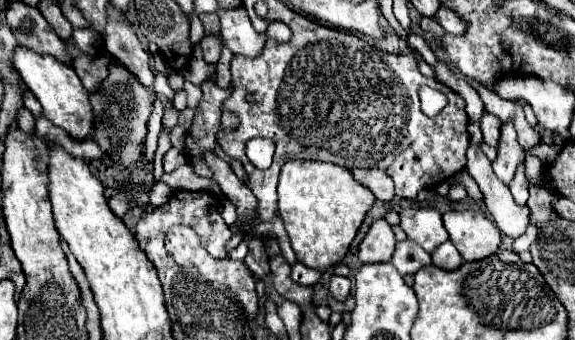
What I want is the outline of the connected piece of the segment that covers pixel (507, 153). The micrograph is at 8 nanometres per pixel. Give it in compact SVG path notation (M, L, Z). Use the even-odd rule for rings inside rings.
M502 124L502 136L498 144L498 158L494 160L496 176L508 186L516 174L516 168L524 164L524 150L516 140L516 130L512 124Z

